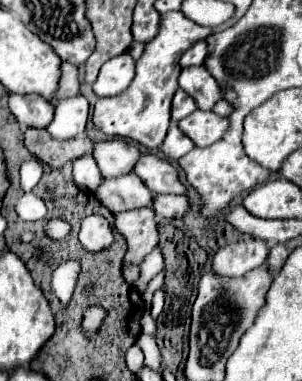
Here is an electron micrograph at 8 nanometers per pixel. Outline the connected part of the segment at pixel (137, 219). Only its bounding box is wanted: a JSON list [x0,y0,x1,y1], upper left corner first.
[114,208,158,284]

